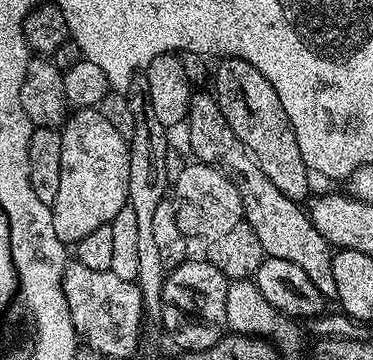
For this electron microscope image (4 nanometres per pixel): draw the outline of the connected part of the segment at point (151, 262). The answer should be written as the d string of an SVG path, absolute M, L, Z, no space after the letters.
M138 75L133 79L128 102L134 111L134 135L128 141L130 171L127 204L134 207L134 216L138 222L138 275L135 282L143 299L145 324L149 328L159 328L162 323L161 295L166 270L153 240L153 218L154 211L166 200L166 194L170 189L170 180L166 175L166 155L170 142L164 134L167 133L166 126L154 119L154 111L148 102L147 76Z

